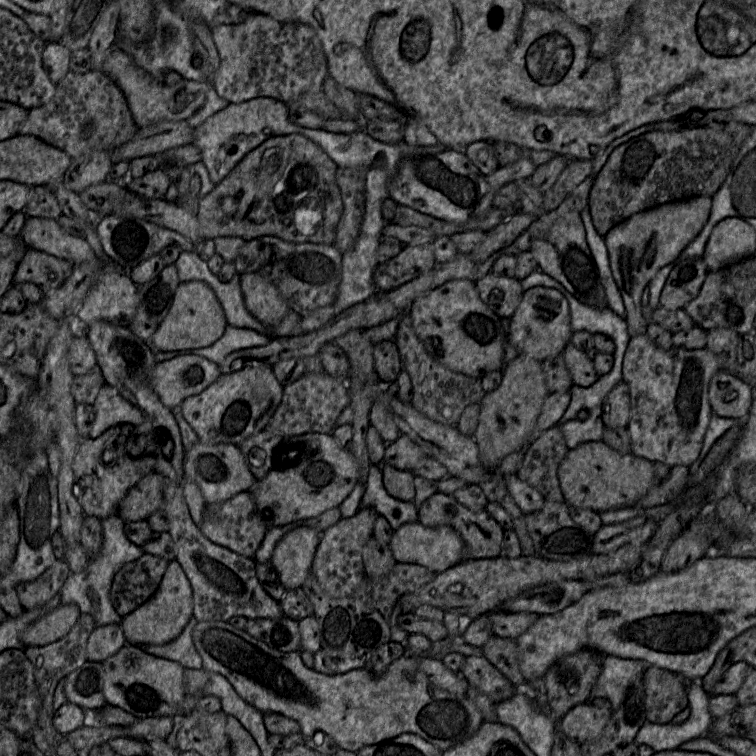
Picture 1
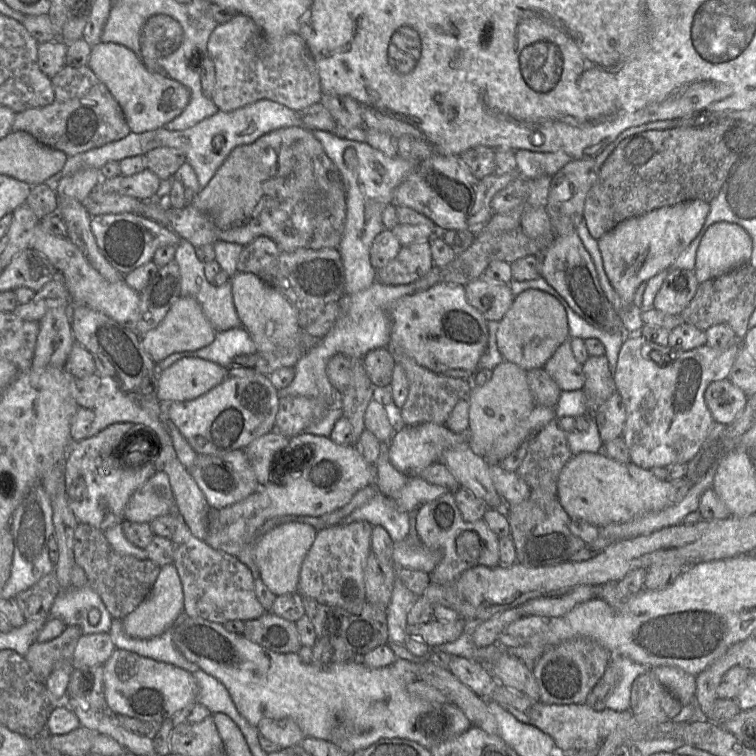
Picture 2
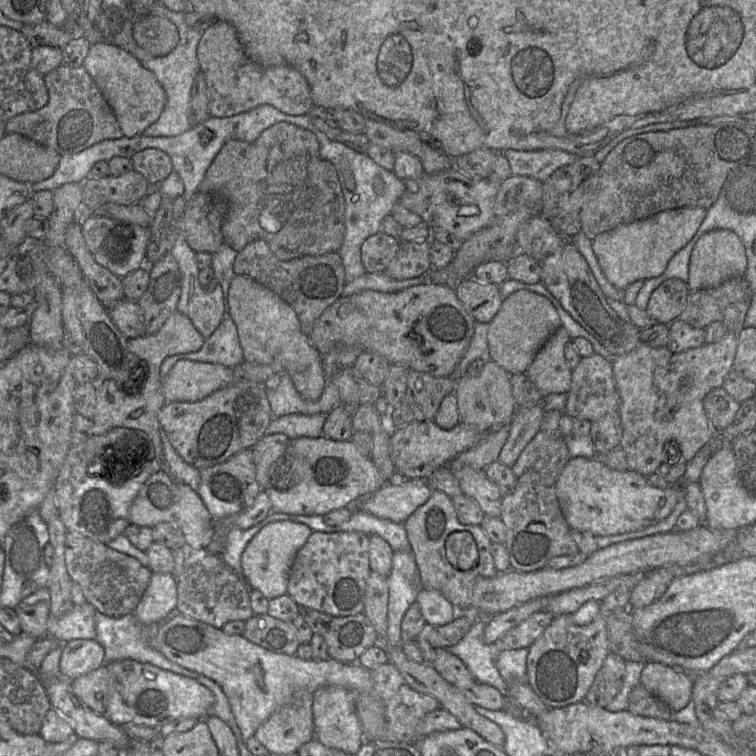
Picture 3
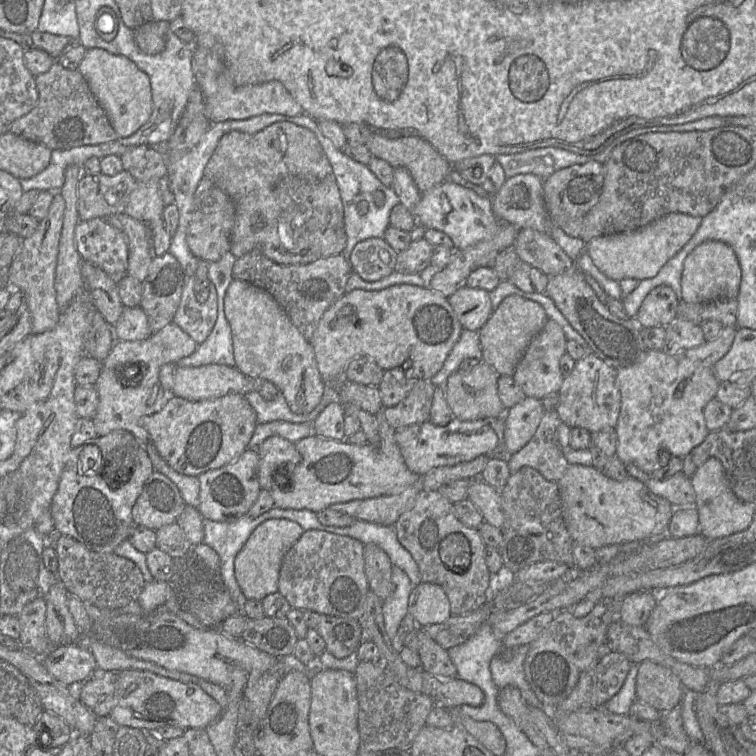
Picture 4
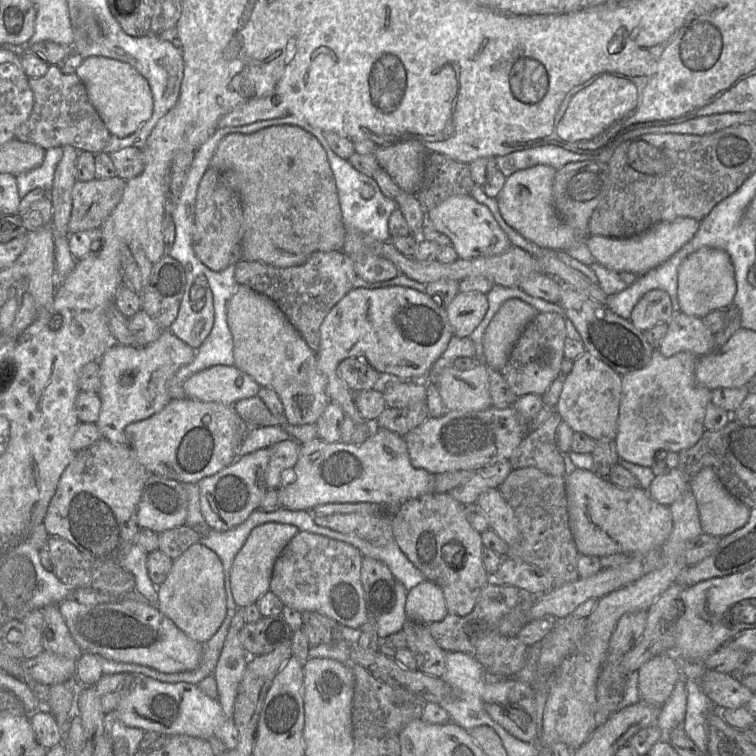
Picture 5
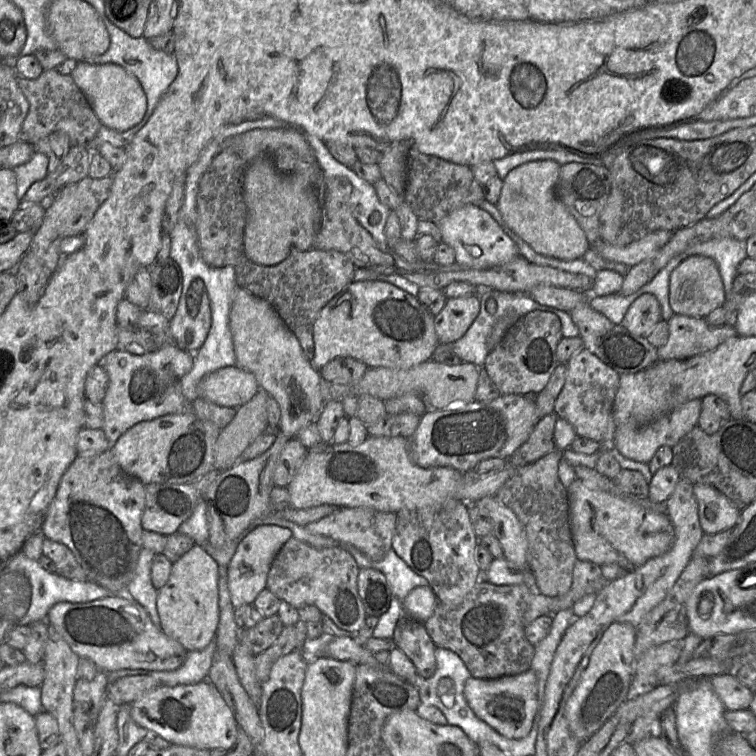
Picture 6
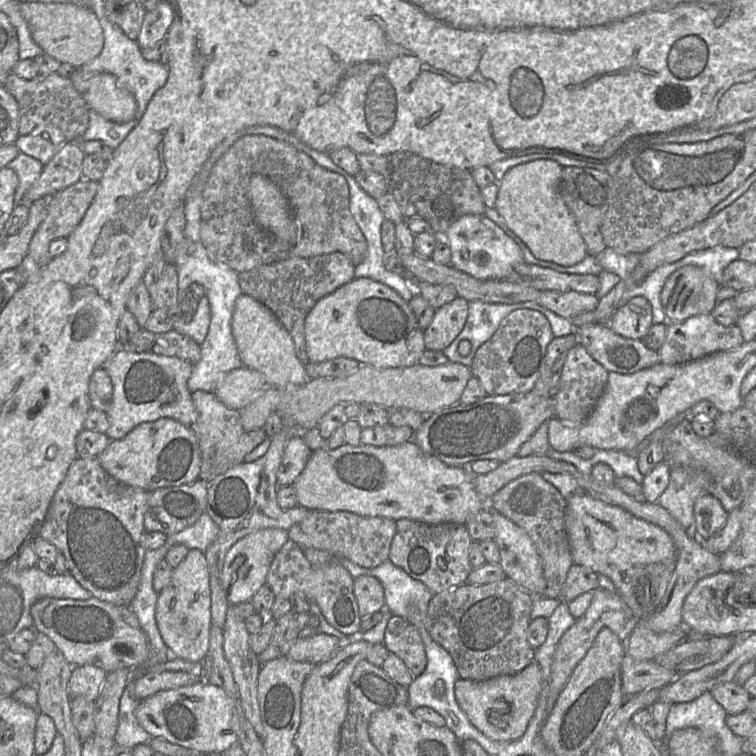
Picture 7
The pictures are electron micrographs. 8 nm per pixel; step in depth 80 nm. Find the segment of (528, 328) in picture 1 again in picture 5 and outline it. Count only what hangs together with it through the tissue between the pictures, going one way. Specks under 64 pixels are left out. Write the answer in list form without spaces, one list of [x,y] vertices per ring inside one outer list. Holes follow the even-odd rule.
[[[506,300],[491,320],[483,336],[483,362],[500,372],[526,326],[539,311],[526,302]]]

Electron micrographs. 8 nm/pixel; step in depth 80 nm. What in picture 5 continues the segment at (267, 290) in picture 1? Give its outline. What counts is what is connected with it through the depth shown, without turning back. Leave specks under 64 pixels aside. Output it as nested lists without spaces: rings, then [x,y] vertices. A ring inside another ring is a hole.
[[[238,284],[235,292],[232,294],[232,296],[227,302],[227,324],[233,338],[234,365],[241,371],[248,374],[252,379],[254,379],[260,387],[270,388],[277,393],[283,406],[283,415],[285,416],[289,424],[296,426],[305,424],[315,424],[315,422],[317,421],[317,419],[322,414],[322,412],[324,411],[324,409],[330,401],[325,391],[325,380],[317,368],[316,353],[309,348],[304,339],[288,321],[286,316],[276,305],[276,303],[269,297],[255,292],[245,285]]]

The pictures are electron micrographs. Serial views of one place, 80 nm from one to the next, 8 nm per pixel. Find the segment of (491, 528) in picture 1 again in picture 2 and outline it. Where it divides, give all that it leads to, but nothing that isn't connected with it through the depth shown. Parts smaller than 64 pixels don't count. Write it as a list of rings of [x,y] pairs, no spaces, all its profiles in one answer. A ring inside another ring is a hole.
[[[447,492],[425,504],[416,514],[415,532],[427,547],[439,550],[442,559],[430,572],[430,581],[447,584],[457,579],[464,571],[478,565],[495,567],[499,565],[499,537],[484,519],[467,522],[455,503],[452,492]]]

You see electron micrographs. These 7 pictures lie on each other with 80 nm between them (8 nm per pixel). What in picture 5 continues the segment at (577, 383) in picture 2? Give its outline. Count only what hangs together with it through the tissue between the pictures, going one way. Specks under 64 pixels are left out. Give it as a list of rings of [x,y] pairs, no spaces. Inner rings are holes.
[[[539,312],[526,326],[515,343],[507,364],[500,371],[516,397],[529,393],[543,395],[546,392],[561,374],[566,338],[564,320],[554,312]]]

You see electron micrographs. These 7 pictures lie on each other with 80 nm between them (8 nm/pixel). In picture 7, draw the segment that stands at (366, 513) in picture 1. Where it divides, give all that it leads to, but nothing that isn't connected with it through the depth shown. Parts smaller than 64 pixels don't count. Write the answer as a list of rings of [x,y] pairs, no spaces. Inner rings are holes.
[[[289,540],[275,554],[266,578],[266,585],[276,597],[289,599],[294,594],[303,595],[314,602],[327,622],[348,638],[359,636],[361,616],[353,593],[354,578],[341,563],[314,566],[297,543]]]

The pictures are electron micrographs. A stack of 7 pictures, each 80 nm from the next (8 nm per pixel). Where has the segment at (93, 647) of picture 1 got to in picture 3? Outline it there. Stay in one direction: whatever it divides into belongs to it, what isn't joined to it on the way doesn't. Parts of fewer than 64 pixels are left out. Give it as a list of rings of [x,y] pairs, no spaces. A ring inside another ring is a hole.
[[[95,639],[72,640],[63,646],[60,675],[73,681],[104,664],[104,648]]]

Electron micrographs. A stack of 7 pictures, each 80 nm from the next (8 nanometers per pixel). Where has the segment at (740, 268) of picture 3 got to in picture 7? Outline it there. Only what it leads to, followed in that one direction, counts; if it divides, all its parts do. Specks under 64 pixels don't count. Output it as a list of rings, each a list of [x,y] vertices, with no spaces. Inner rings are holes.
[[[686,265],[674,271],[666,279],[660,293],[667,322],[682,322],[692,316],[710,313],[717,304],[719,286],[715,279],[699,267]]]

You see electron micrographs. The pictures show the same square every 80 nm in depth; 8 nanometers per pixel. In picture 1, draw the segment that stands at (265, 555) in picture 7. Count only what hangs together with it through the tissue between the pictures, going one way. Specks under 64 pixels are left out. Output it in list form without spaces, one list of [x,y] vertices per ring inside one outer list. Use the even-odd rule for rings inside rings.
[[[302,525],[287,532],[276,544],[269,562],[286,590],[303,585],[320,536],[318,531]]]

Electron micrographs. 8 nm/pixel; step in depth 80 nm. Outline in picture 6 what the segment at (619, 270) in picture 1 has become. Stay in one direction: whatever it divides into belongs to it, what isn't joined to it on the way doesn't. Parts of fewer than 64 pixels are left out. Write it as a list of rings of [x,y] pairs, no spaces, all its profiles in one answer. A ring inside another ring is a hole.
[[[657,230],[626,246],[614,246],[600,238],[591,248],[608,261],[632,267],[661,249],[672,234],[673,231]]]

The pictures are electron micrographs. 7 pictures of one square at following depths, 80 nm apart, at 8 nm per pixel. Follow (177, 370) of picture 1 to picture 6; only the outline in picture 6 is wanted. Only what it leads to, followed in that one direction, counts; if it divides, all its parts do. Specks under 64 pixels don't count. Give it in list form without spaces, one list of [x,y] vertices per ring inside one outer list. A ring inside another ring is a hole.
[[[229,366],[206,375],[198,384],[198,397],[222,407],[238,409],[259,389],[252,373],[238,366]]]

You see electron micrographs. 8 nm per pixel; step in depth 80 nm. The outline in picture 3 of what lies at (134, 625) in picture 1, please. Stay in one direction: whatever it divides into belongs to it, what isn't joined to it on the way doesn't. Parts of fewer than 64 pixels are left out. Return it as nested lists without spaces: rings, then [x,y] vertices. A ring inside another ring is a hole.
[[[154,573],[133,615],[142,624],[158,624],[177,607],[177,583],[172,573]]]

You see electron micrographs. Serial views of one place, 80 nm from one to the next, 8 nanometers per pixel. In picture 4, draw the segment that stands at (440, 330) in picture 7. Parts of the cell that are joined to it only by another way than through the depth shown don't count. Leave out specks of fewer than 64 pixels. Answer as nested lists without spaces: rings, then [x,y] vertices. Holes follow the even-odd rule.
[[[462,287],[448,298],[464,330],[479,331],[492,316],[490,292]]]

